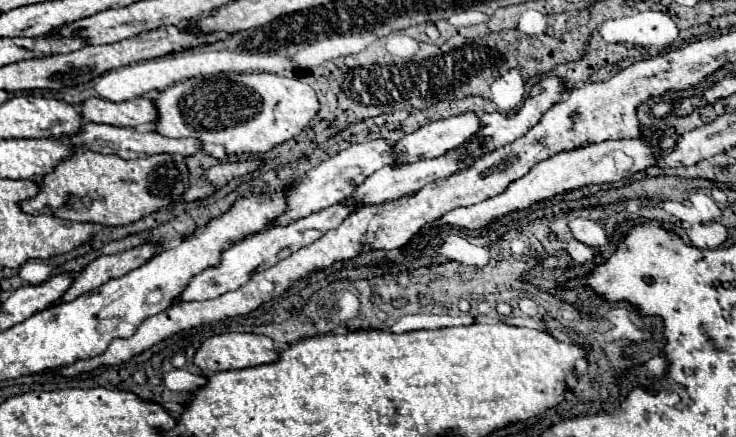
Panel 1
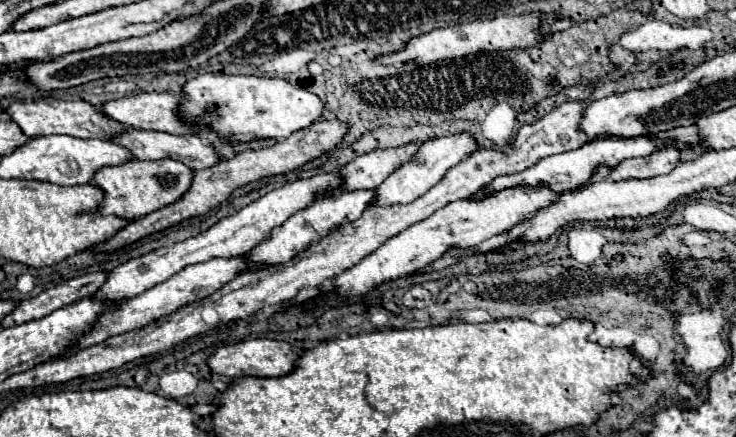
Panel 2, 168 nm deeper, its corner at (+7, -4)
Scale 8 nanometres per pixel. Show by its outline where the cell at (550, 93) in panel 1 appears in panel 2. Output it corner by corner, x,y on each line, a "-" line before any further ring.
467,132
455,134
455,136
443,136
443,138
425,142
421,146
421,150
417,150
417,154
409,162
399,166
393,174
389,174
389,178
385,178
385,182
381,182
381,186
375,188
377,202
373,202
373,204
375,206
393,206
393,204
409,204
409,202
417,200
431,186
435,186
447,174
449,168
453,168
457,162
465,160
475,150
477,150
477,144
475,144
473,136
469,136

